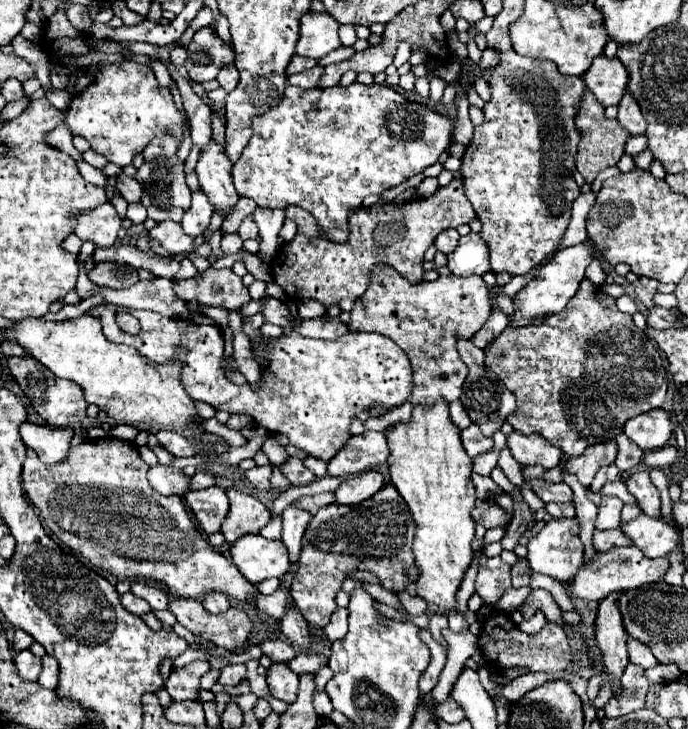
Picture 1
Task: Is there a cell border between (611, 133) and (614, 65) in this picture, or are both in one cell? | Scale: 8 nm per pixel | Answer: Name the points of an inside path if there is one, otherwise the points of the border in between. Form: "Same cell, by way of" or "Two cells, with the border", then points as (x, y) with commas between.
Two cells, with the border (587, 90), (590, 90), (594, 94), (594, 97), (597, 98), (598, 103), (600, 105), (603, 105), (605, 108)

